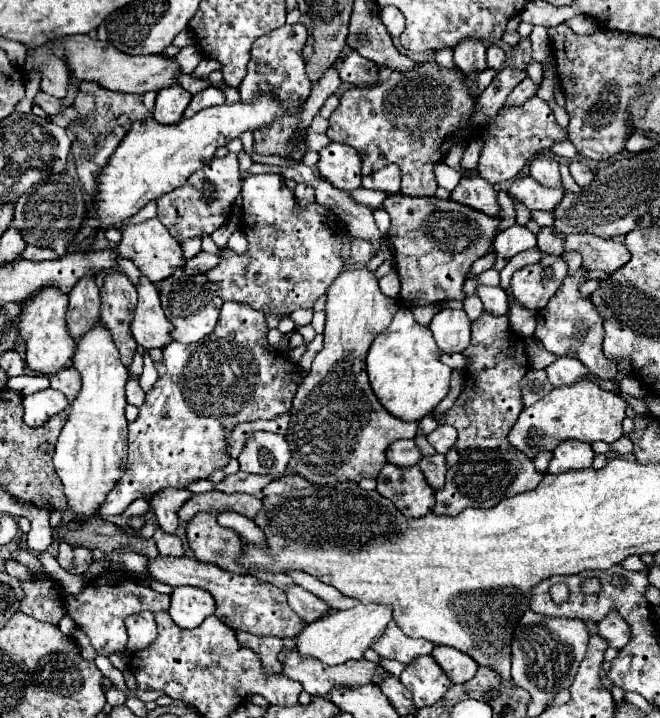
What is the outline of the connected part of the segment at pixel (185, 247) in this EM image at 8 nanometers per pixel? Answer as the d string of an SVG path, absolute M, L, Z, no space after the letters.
M188 239L180 244L185 260L195 257L201 251L201 239Z

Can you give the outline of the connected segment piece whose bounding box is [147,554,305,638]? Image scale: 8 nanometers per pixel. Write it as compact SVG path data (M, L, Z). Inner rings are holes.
M157 556L149 558L147 572L151 578L169 584L171 588L177 586L193 586L207 590L217 604L215 616L227 624L233 630L245 630L249 634L257 636L277 636L277 638L295 638L303 626L305 620L301 620L287 604L285 592L275 588L269 582L263 582L255 578L253 574L237 574L237 572L225 572L223 568L215 568L215 564L205 564L191 556Z

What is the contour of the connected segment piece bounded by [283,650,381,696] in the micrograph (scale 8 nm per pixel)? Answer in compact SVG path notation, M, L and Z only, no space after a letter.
M297 650L287 654L283 674L301 682L303 690L311 696L327 696L331 688L359 688L365 684L377 686L381 680L379 664L367 660L351 660L341 666L327 666L315 658L301 658Z

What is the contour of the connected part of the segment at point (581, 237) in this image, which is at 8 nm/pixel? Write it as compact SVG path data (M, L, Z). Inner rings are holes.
M569 234L565 238L565 252L577 250L583 256L583 266L587 270L615 272L625 266L631 258L625 244L615 240L605 240L593 234Z

